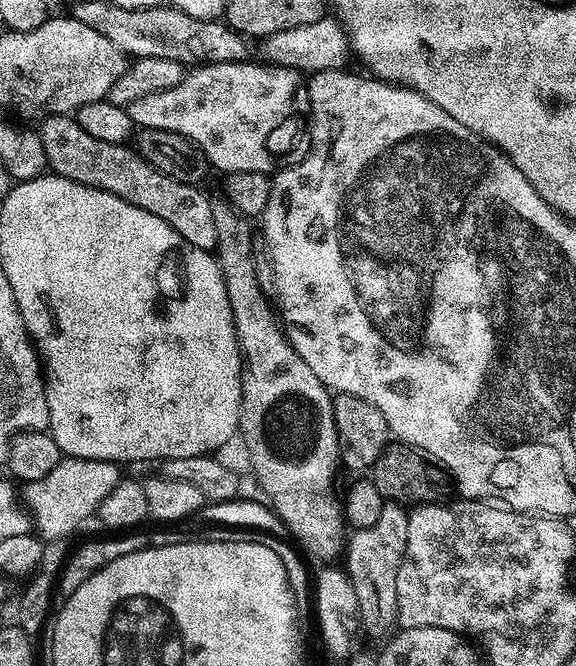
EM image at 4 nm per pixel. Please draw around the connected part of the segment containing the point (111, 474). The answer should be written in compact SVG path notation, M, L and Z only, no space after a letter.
M69 456L61 458L46 478L27 481L22 488L22 498L35 531L41 537L56 540L74 531L87 516L95 517L100 503L120 484L120 472L121 465L110 460L79 460L77 456Z

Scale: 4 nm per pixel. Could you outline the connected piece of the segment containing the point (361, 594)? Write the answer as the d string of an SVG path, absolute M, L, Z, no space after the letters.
M388 502L374 526L355 529L346 540L346 571L357 598L358 624L360 620L365 634L372 640L391 637L397 627L398 570L406 559L407 529L408 512L401 505Z

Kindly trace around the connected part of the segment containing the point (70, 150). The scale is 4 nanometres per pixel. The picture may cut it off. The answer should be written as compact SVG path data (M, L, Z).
M71 115L49 116L43 121L42 135L45 144L45 154L47 156L47 167L57 176L64 176L67 180L73 180L79 184L85 184L98 190L106 190L114 193L118 198L138 206L142 210L150 210L150 214L158 214L162 222L166 222L190 246L201 248L207 252L212 252L216 247L216 231L214 230L214 214L212 213L212 201L209 193L203 192L203 187L187 184L178 178L170 178L162 174L150 162L146 162L139 152L133 150L127 143L115 144L114 142L98 142L98 138L86 134L82 126Z

